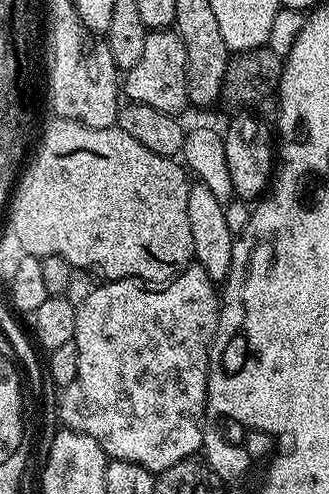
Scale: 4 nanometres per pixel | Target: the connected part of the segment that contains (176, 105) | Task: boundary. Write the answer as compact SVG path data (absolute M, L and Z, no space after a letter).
M174 28L148 32L141 59L137 59L135 66L126 70L121 89L128 102L157 107L157 111L179 115L183 108L188 108L185 43Z

